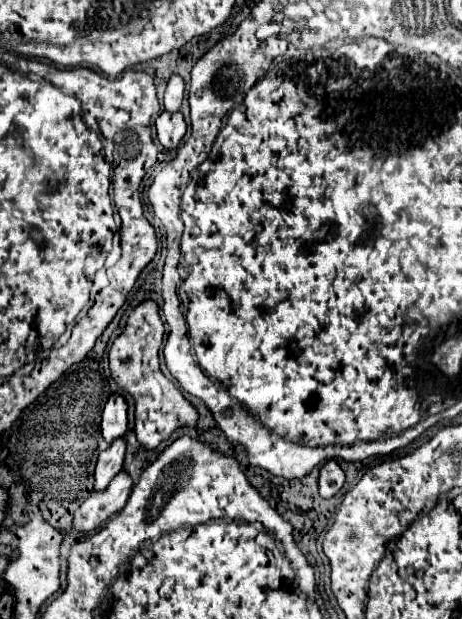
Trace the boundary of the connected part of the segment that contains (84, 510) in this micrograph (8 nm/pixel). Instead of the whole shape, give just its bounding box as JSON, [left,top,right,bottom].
[73,471,133,531]

